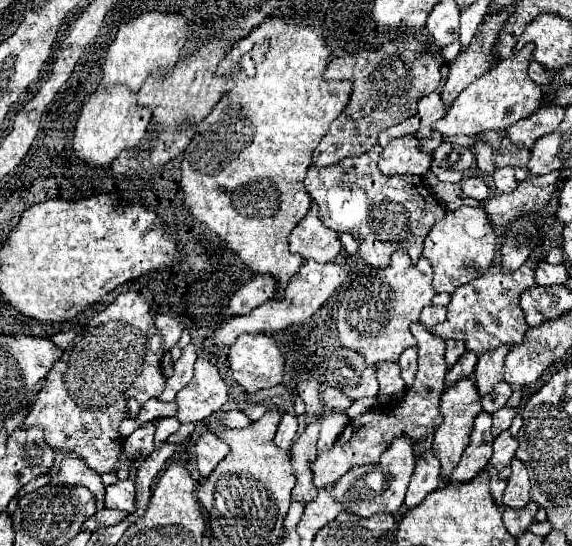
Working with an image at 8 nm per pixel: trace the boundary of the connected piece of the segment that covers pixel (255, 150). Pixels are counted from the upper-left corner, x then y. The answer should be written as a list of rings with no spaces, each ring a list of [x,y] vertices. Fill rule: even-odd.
[[[265,18],[255,30],[267,30],[267,44],[269,48],[265,50],[265,56],[255,62],[255,68],[251,72],[243,70],[243,72],[237,72],[233,76],[235,80],[235,86],[219,100],[219,106],[215,106],[215,110],[203,120],[203,124],[199,126],[199,134],[197,134],[197,144],[189,144],[189,148],[183,152],[183,162],[181,162],[181,188],[183,188],[183,206],[189,210],[189,214],[203,222],[221,242],[225,242],[225,246],[235,252],[241,262],[255,274],[269,274],[275,278],[277,282],[277,288],[275,288],[275,298],[283,298],[283,292],[289,284],[289,280],[299,272],[301,264],[303,264],[303,258],[299,256],[293,256],[289,254],[289,246],[287,246],[287,238],[293,230],[293,226],[309,212],[311,208],[311,200],[309,200],[309,194],[305,190],[305,172],[307,168],[311,166],[311,152],[315,150],[315,146],[319,144],[319,140],[325,136],[325,132],[329,130],[329,124],[341,114],[341,110],[345,108],[347,104],[347,98],[351,94],[351,82],[325,82],[323,80],[323,70],[327,66],[327,58],[329,58],[329,48],[327,44],[323,42],[323,34],[319,32],[319,28],[305,28],[305,26],[297,26],[297,24],[287,24],[285,20],[281,18]]]

